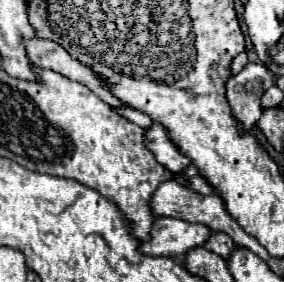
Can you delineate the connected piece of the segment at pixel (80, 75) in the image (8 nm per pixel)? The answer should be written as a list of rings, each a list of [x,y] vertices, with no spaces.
[[[29,38],[27,42],[23,42],[23,46],[25,46],[27,56],[29,56],[29,60],[33,64],[37,64],[41,68],[55,70],[55,72],[67,76],[69,80],[75,80],[75,82],[85,84],[91,92],[95,92],[109,106],[121,106],[121,102],[111,94],[111,90],[103,88],[101,78],[89,66],[81,64],[79,60],[75,60],[57,42],[43,40],[43,38]]]

